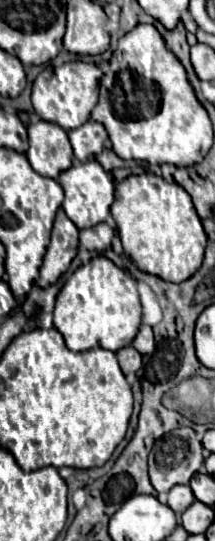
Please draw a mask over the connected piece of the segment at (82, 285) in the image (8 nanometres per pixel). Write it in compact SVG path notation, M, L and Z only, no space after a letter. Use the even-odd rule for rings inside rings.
M105 255L93 257L89 263L81 265L61 287L55 301L53 325L57 331L61 331L71 351L87 351L93 347L119 351L133 341L141 325L137 281L133 281L127 271L117 267Z

